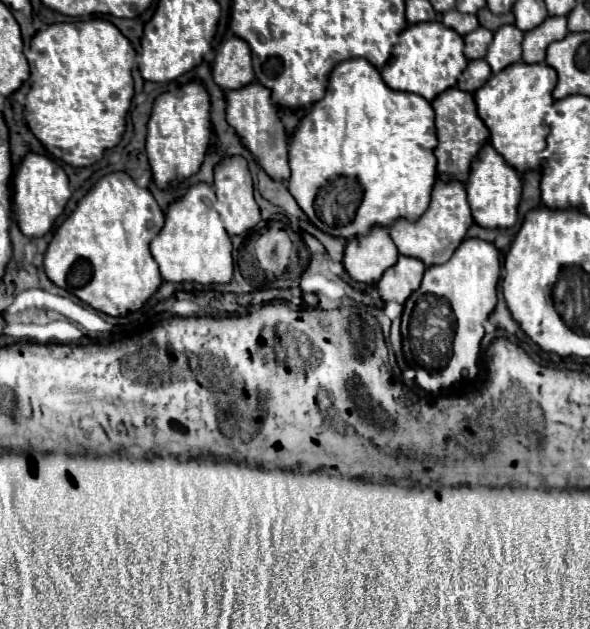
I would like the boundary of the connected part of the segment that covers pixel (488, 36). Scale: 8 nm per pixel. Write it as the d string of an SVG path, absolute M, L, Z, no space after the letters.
M483 26L473 30L473 34L465 34L465 56L469 60L485 58L487 46L489 46L491 40L493 40L493 32L483 28Z

